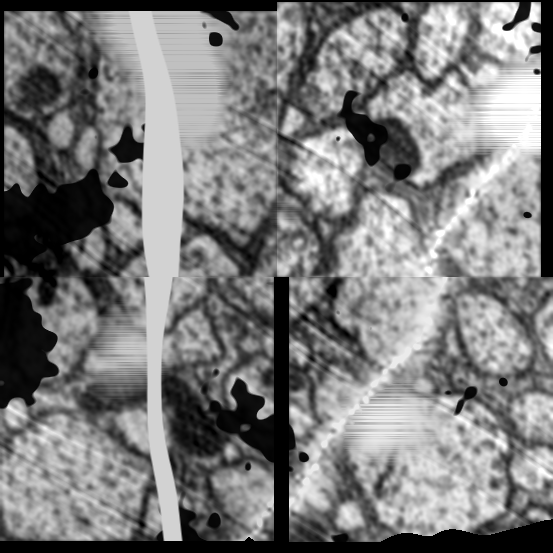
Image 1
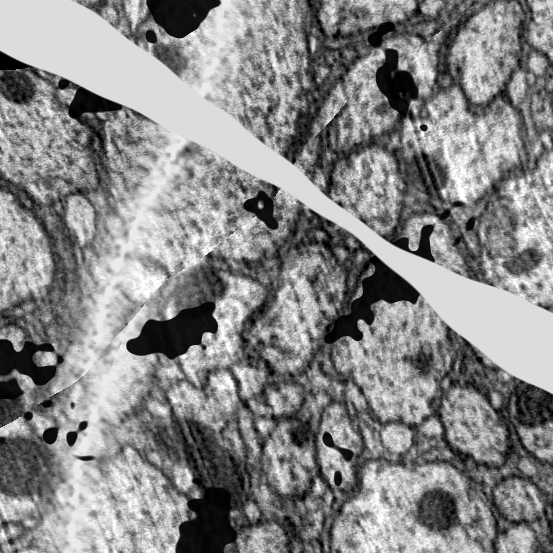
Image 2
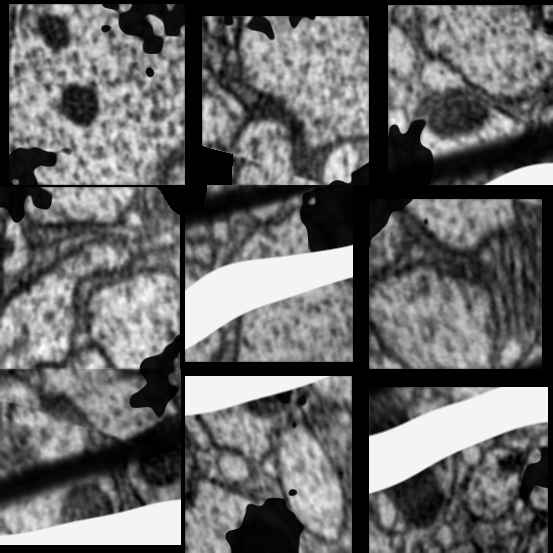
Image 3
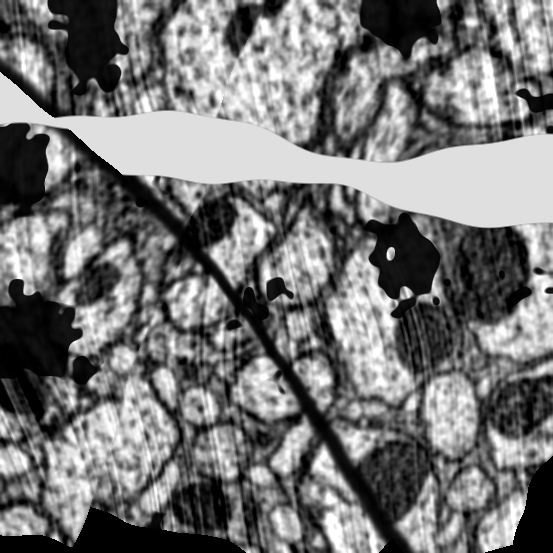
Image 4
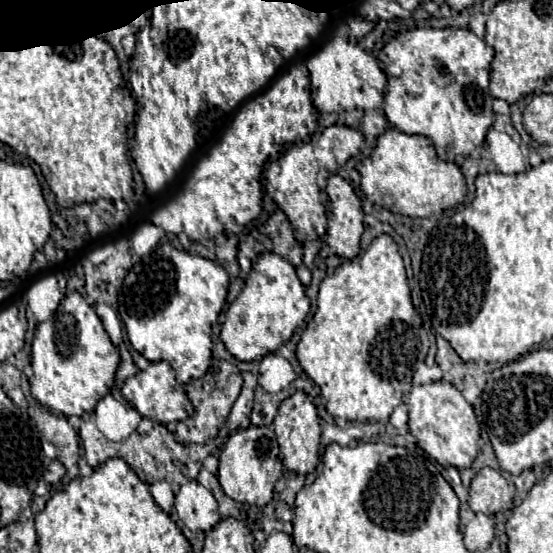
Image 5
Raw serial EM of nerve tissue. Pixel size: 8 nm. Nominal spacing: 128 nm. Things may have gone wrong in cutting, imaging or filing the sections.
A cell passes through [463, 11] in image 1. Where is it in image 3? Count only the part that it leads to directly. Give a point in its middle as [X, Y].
[132, 327]

